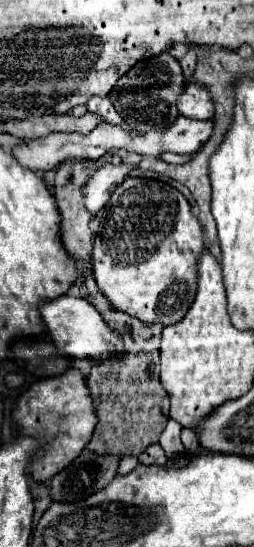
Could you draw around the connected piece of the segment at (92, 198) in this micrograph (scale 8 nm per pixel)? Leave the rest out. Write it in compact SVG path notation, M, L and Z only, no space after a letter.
M103 164L87 178L81 192L83 192L83 204L87 212L91 212L91 216L97 216L105 208L113 190L125 180L129 170L131 166L127 164L119 164L119 166Z

